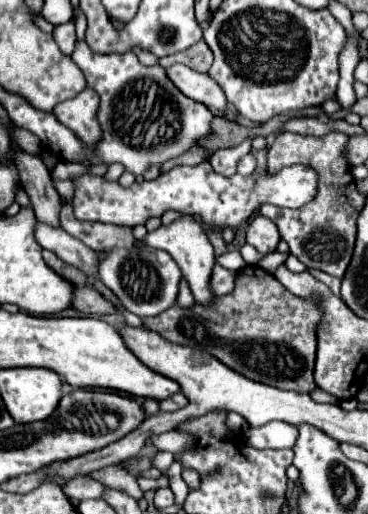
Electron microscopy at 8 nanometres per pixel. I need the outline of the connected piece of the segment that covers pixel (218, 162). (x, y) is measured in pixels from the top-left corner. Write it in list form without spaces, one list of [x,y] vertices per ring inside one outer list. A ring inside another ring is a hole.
[[[246,138],[240,146],[226,148],[226,150],[216,150],[210,158],[210,164],[214,166],[216,172],[220,174],[236,174],[236,164],[238,160],[252,150],[252,138]]]

